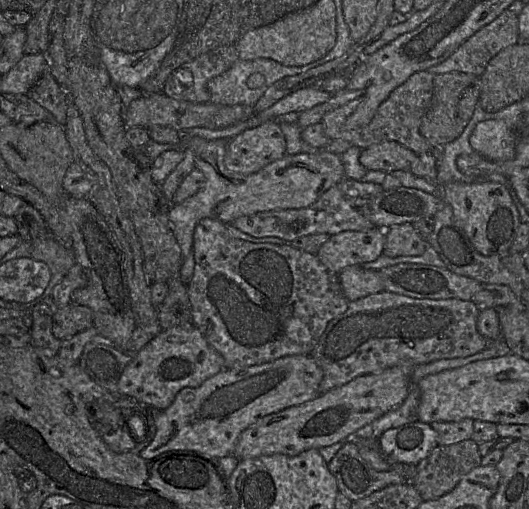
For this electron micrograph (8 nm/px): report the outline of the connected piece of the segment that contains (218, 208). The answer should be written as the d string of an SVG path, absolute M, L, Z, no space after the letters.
M181 134L182 149L192 152L195 168L205 176L204 184L194 195L179 204L172 204L168 210L168 218L184 258L193 253L195 227L203 218L217 219L228 225L238 217L258 212L306 208L315 203L330 187L347 178L340 155L327 150L286 154L253 174L232 172L224 164L228 141Z

